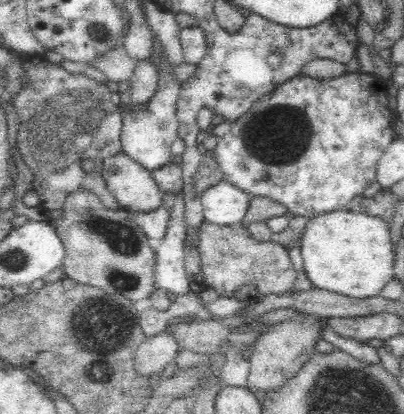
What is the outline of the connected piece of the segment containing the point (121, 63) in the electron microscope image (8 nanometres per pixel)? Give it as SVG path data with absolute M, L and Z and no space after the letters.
M116 47L108 50L104 57L98 57L91 66L98 69L109 81L120 83L132 77L136 65L137 61L123 47Z

